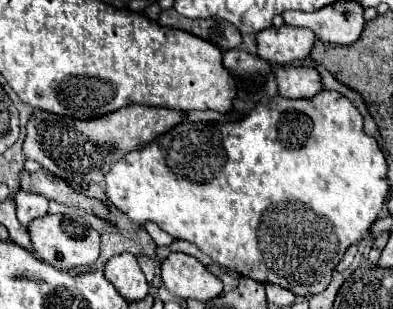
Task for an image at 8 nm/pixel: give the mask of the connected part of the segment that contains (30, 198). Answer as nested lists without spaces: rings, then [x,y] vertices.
[[[18,191],[14,195],[16,201],[16,215],[18,221],[26,227],[32,219],[42,217],[48,213],[48,199],[40,197],[36,193],[28,193],[28,191]]]

